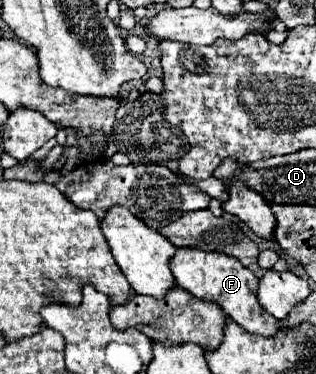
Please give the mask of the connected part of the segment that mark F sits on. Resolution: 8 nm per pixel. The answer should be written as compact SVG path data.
M178 247L170 261L170 269L174 273L176 283L182 289L190 291L198 299L216 301L222 307L222 311L248 333L268 337L282 327L280 321L274 319L270 313L266 313L258 303L256 299L258 277L250 269L246 269L238 259L216 253L216 251L202 251L198 247Z

